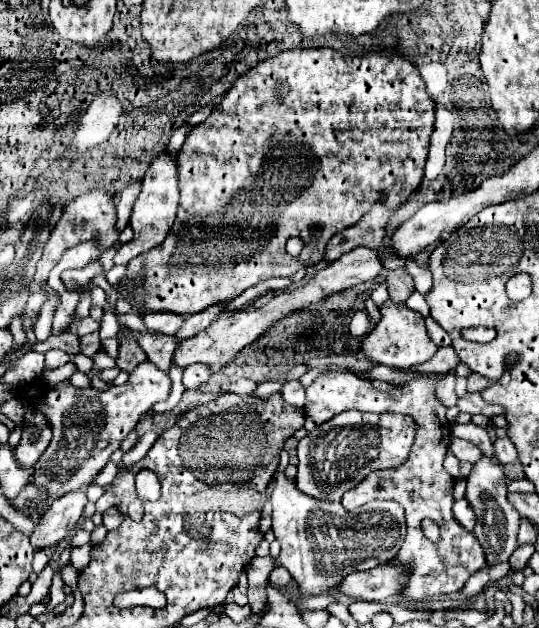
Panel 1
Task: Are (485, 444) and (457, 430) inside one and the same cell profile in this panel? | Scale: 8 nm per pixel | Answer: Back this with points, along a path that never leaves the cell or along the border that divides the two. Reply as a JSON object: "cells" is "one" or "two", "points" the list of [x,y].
{"cells":"one","points":[[474,433]]}

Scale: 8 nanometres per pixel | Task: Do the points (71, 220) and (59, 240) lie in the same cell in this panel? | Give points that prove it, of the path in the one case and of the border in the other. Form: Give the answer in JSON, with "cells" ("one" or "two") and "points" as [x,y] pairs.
{"cells":"one","points":[[61,229]]}

